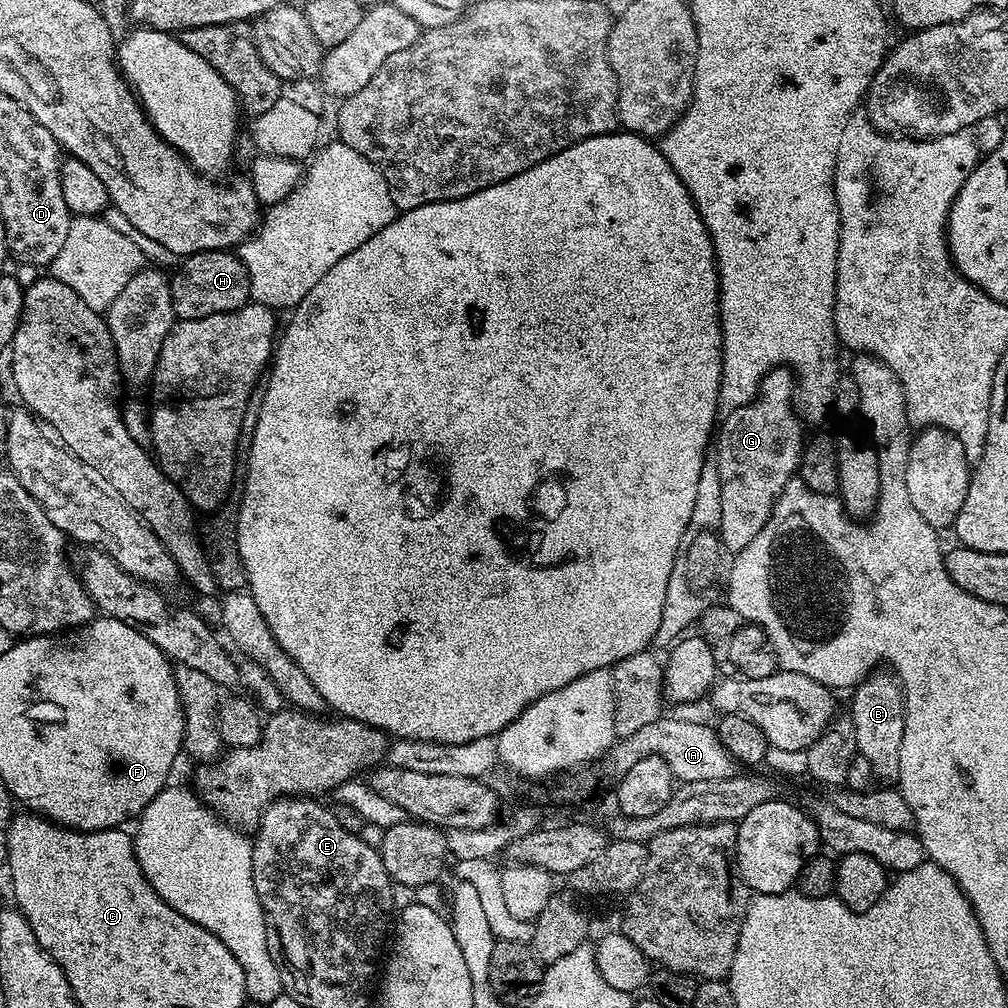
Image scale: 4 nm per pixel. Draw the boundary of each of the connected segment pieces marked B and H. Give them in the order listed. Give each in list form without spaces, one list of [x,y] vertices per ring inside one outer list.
[[[877,670],[857,684],[851,696],[850,719],[858,755],[870,762],[870,770],[874,770],[877,781],[898,781],[898,756],[903,749],[904,737],[904,694],[899,679],[891,671]]]
[[[232,250],[196,252],[193,256],[183,257],[171,273],[170,283],[177,320],[193,320],[219,312],[233,312],[250,300],[250,278],[246,266]]]

